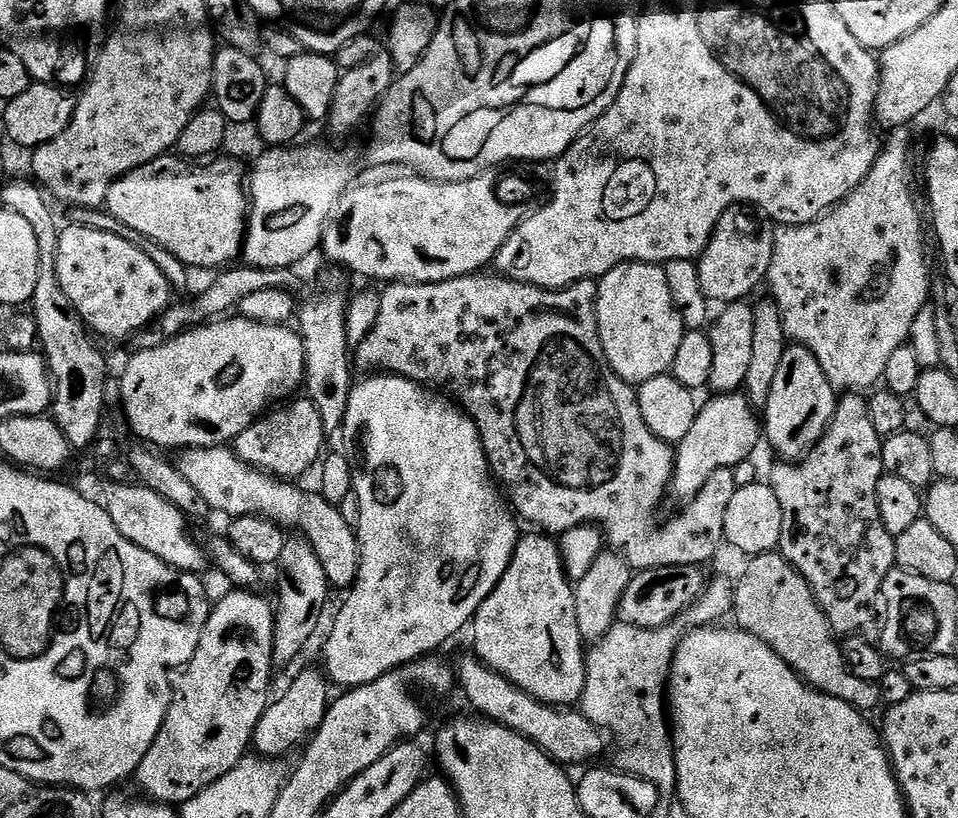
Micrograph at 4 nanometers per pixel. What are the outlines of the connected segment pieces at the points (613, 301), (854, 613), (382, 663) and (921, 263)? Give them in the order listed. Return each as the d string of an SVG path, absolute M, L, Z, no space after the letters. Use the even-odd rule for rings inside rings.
M619 264L605 276L599 277L596 285L596 317L602 350L618 378L626 383L639 386L650 382L650 378L658 378L671 373L674 358L678 358L678 350L682 346L685 334L684 319L674 306L674 298L670 298L670 285L666 282L666 274L659 264Z
M860 394L839 397L836 417L814 451L799 462L776 462L770 483L782 505L782 538L778 552L806 580L837 637L868 634L882 620L886 578L896 567L896 537L886 530L878 510L878 482L886 475L882 462L884 440L870 422L868 400Z
M372 374L353 387L342 428L344 432L360 432L360 456L364 459L364 473L361 476L359 473L354 480L354 496L360 500L360 574L354 587L347 593L348 601L324 644L323 667L333 685L341 684L341 689L351 690L372 683L395 668L403 668L414 660L435 653L451 636L458 635L467 624L469 627L475 621L482 602L486 602L488 595L496 589L510 566L512 555L516 553L518 520L488 466L488 457L484 455L484 443L476 428L476 421L451 399L401 376Z
M908 126L891 129L887 133L888 140L886 136L886 141L868 179L843 204L834 208L823 219L816 220L813 224L800 224L797 228L780 226L774 232L772 241L774 254L767 279L768 287L770 286L772 290L771 299L780 311L787 339L802 345L806 350L810 350L810 354L814 354L814 358L818 358L818 366L826 370L826 378L830 378L832 387L837 390L864 390L860 388L872 390L883 381L886 366L890 358L894 358L894 350L905 347L909 343L914 322L921 319L923 312L920 311L923 310L924 303L928 300L928 291L932 288L932 276L928 273L928 252L924 249L926 220L925 217L924 220L920 217L920 208L916 205L915 194L912 193L912 130Z

